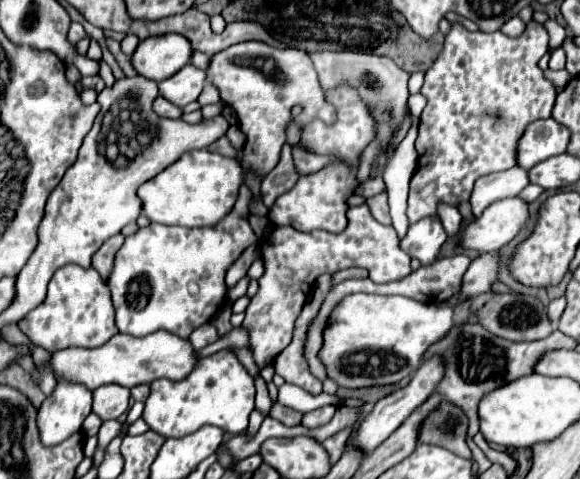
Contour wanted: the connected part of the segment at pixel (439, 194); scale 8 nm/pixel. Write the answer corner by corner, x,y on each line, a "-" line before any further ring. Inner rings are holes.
531,20
517,38
503,36
501,30
489,34
469,32
459,22
451,24
443,50
433,66
425,72
425,84
421,88
421,94
427,98
427,106
421,114
419,136
415,142
419,158
409,190
409,224
415,224
427,216
439,220
439,202
457,208
461,202
469,202
477,178
517,166
515,148
519,146
519,136
525,132
527,124
551,116
551,108
557,96
555,84
549,82
543,70
537,66
541,56
547,52
547,42
549,34
545,26
535,20

